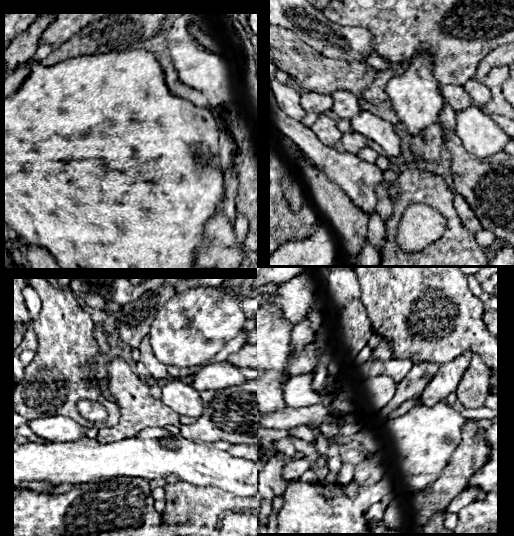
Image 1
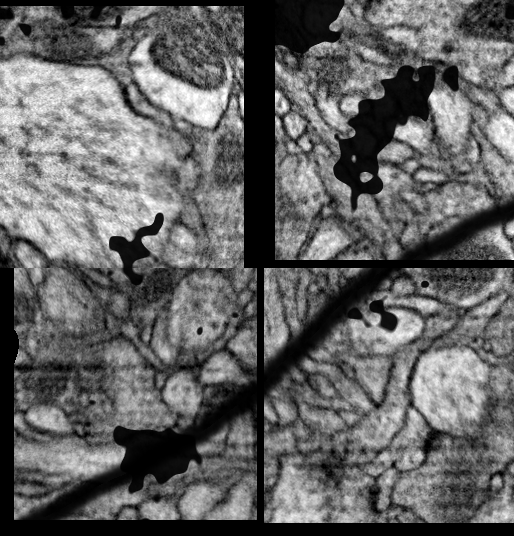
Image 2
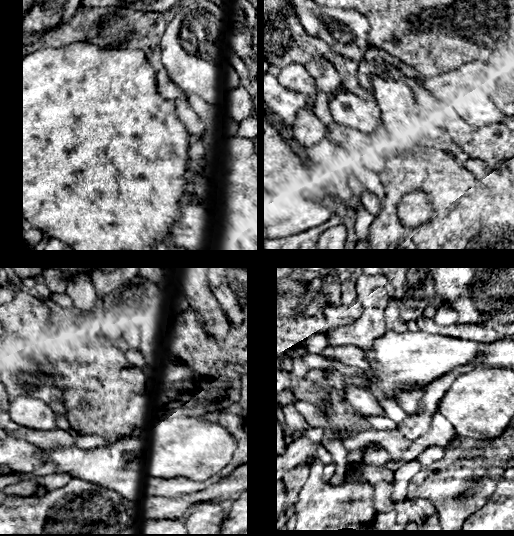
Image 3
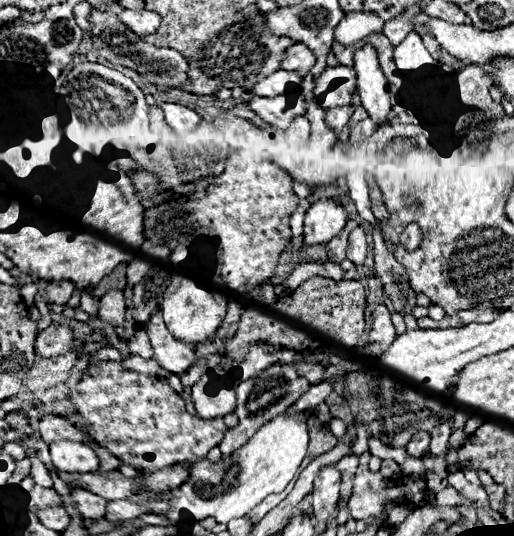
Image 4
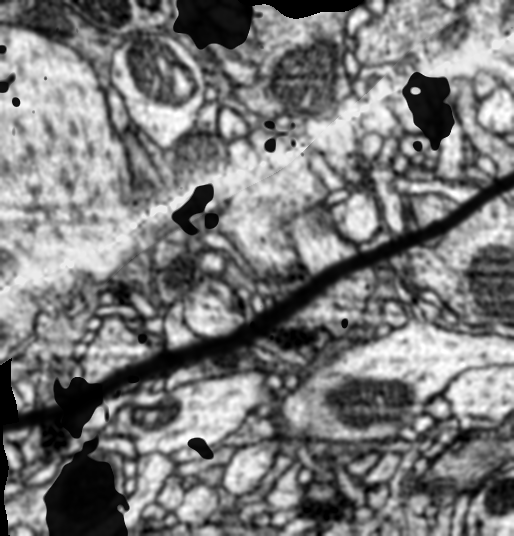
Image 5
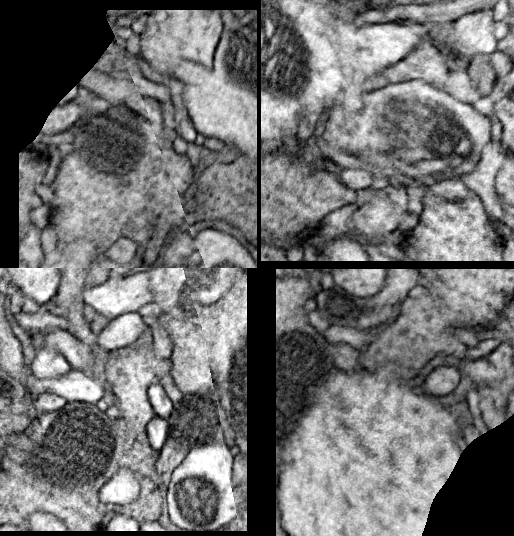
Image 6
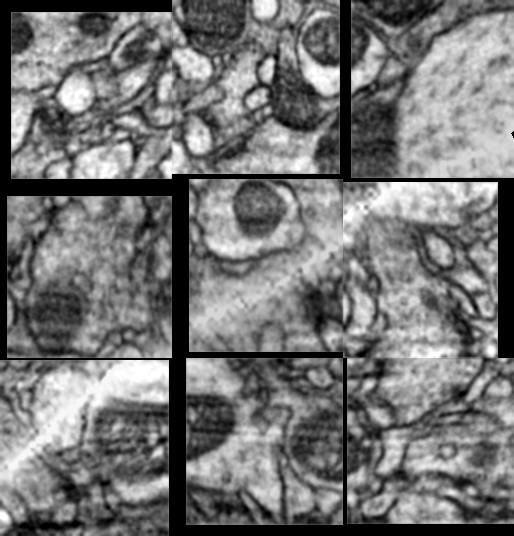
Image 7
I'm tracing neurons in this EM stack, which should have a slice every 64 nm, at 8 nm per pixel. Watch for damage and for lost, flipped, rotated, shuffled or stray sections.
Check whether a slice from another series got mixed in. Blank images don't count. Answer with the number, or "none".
none

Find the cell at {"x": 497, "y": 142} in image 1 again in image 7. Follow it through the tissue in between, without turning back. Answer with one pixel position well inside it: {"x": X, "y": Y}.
{"x": 75, "y": 93}

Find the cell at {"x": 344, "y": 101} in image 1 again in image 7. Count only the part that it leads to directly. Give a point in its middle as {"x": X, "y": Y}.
{"x": 172, "y": 33}

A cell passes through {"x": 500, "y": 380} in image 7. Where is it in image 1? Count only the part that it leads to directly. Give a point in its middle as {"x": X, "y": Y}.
{"x": 57, "y": 429}

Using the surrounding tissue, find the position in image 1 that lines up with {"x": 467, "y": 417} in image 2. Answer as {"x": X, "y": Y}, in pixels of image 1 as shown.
{"x": 416, "y": 469}

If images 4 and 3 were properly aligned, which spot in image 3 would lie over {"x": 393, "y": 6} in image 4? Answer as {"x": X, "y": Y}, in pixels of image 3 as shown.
{"x": 437, "y": 62}

